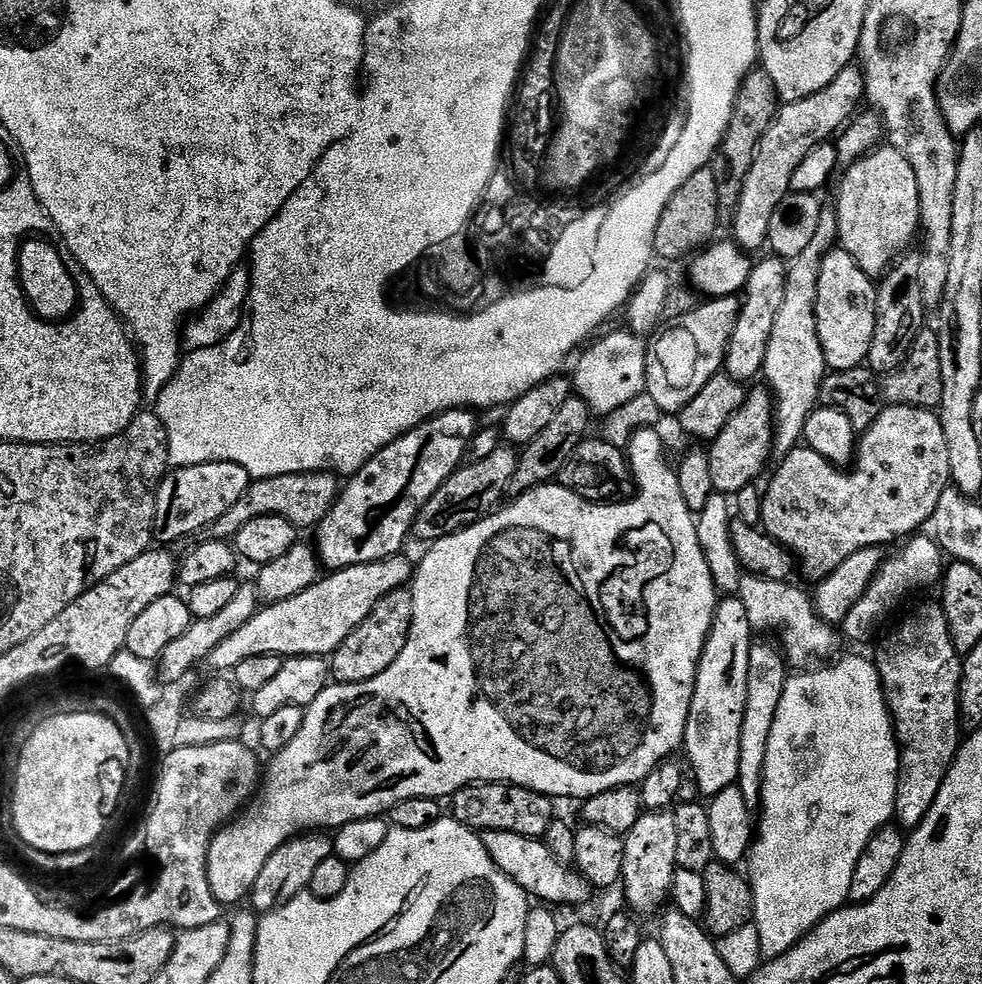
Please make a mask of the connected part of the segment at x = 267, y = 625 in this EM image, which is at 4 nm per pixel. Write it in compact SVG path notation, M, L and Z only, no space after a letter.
M401 554L385 560L375 560L369 564L359 564L333 571L317 580L314 586L302 590L302 594L294 594L294 598L286 598L286 602L261 607L260 611L254 614L254 618L246 622L246 626L234 630L234 634L230 634L226 642L214 646L206 661L207 667L210 666L216 671L213 673L228 674L236 669L238 662L244 661L245 658L254 658L257 654L274 654L285 658L289 656L331 657L332 653L338 650L338 646L342 646L342 642L350 638L352 631L362 626L370 610L374 610L374 606L378 606L378 602L382 602L386 594L390 594L395 588L405 587L411 581L414 575L414 564L406 557L407 555Z

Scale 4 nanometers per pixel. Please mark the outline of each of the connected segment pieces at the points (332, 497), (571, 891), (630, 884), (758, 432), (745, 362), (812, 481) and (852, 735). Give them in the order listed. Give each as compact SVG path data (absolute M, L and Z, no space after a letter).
M303 472L302 474L278 474L274 478L252 480L246 494L222 514L210 526L210 536L213 540L231 541L242 530L246 522L262 516L281 516L286 518L297 530L315 529L334 506L337 496L342 491L342 484L331 472Z
M490 830L482 836L490 858L517 884L533 901L548 906L556 904L584 904L594 895L594 889L585 876L575 867L564 864L548 849L543 839L522 834L510 834L510 830Z
M645 811L638 818L638 822L634 822L634 827L623 833L622 839L622 889L624 888L624 896L628 899L627 907L636 914L656 911L659 913L669 903L677 869L678 829L674 827L674 811Z
M761 386L747 393L744 404L726 422L726 430L718 434L718 438L711 441L707 449L710 458L710 479L714 482L716 492L734 494L742 490L742 486L759 481L768 459L774 456L774 401L772 393L767 387Z
M768 254L765 260L756 260L750 270L750 278L746 282L740 300L738 322L734 322L734 334L730 334L728 349L724 355L723 371L730 378L741 382L749 382L759 377L766 362L766 346L770 346L770 334L774 331L774 318L782 306L782 297L786 294L786 278L788 264L775 254Z
M894 404L883 409L880 417L874 422L867 432L863 433L858 440L858 451L855 453L853 472L846 472L843 467L837 466L829 462L826 458L822 458L822 454L818 454L814 449L807 446L797 446L779 461L780 465L776 468L776 473L772 476L772 481L765 487L762 492L762 518L760 524L763 531L769 536L773 536L777 542L788 549L792 553L795 563L798 565L798 572L805 576L811 582L819 582L827 578L830 574L834 574L834 570L838 570L838 566L842 566L842 562L846 562L846 558L850 558L850 554L858 554L858 550L863 548L874 548L877 546L885 546L884 544L892 544L895 540L903 541L905 538L911 537L913 534L919 533L920 528L931 521L934 514L934 506L938 506L938 498L942 498L944 489L949 487L952 475L950 474L950 453L946 450L946 434L942 434L942 422L939 415L935 411L927 408L915 408L914 406L902 406Z
M844 656L833 659L823 666L811 670L800 670L789 675L782 692L782 700L771 727L769 745L766 746L764 776L761 782L761 798L758 807L758 835L750 847L752 860L752 920L761 939L761 954L765 961L786 954L805 934L821 924L832 912L849 903L850 882L854 879L854 866L866 850L866 842L874 838L880 828L887 828L896 815L896 791L900 785L900 745L896 743L896 729L892 726L892 714L884 697L884 683L880 681L880 672L871 659L864 656Z

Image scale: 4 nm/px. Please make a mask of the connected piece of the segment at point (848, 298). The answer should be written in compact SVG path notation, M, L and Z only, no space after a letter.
M839 246L824 256L818 274L818 298L816 299L816 321L818 322L818 342L822 342L822 354L833 372L850 371L861 367L870 354L870 344L874 339L877 285L873 277L864 273L862 266L850 258L845 248Z

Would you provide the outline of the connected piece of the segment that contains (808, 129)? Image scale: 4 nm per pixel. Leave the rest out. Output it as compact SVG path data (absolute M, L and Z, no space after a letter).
M849 66L834 78L834 82L830 82L830 86L822 86L818 94L781 103L766 134L762 134L758 142L750 170L738 184L740 197L732 216L731 235L745 252L755 254L760 247L767 245L770 218L778 204L792 192L794 170L798 170L798 165L810 150L814 150L814 146L829 143L857 115L856 107L860 103L863 105L865 100L864 73L859 67Z

